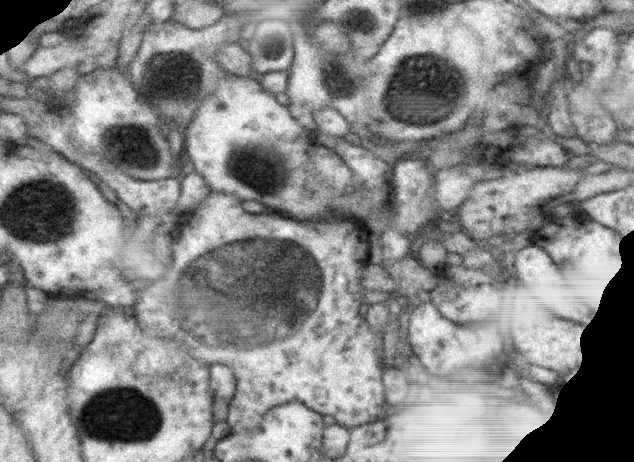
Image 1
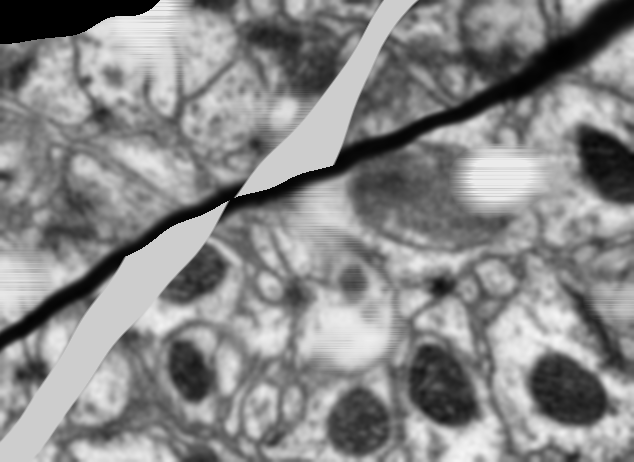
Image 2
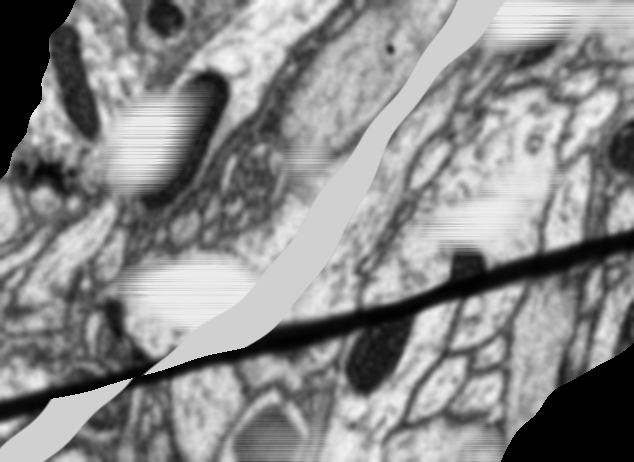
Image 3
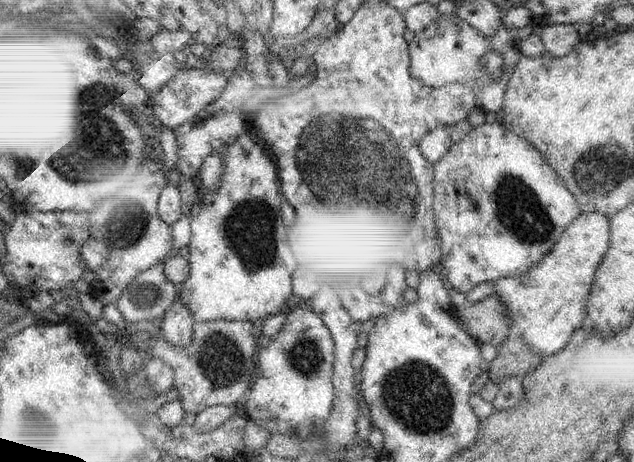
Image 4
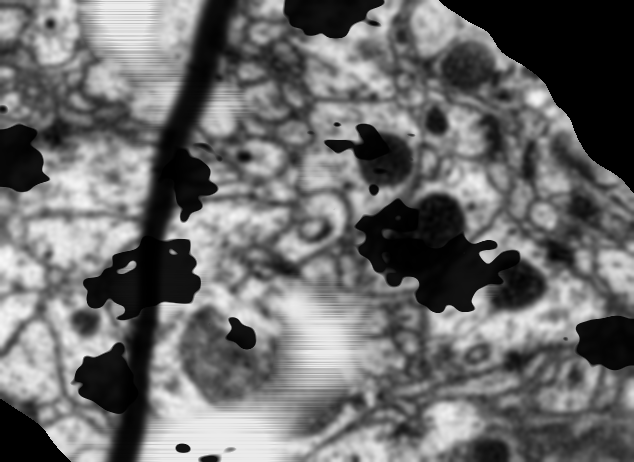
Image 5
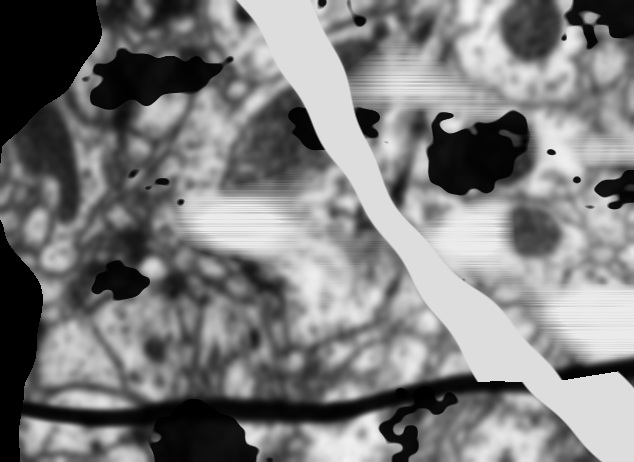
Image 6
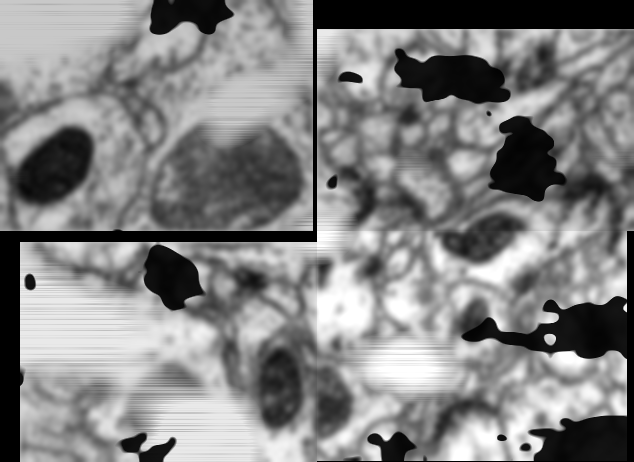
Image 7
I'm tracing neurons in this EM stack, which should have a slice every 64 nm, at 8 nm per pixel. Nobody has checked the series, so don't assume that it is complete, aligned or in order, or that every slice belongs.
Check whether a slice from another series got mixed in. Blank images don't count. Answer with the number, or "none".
3

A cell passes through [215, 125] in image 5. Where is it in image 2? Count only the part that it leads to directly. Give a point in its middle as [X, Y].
[227, 368]

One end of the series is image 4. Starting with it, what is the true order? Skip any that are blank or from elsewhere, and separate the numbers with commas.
4, 1, 7, 2, 6, 5

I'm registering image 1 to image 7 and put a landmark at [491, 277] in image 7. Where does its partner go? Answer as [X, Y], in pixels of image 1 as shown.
[397, 39]

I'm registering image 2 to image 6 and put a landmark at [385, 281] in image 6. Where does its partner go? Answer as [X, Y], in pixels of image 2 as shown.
[333, 279]

